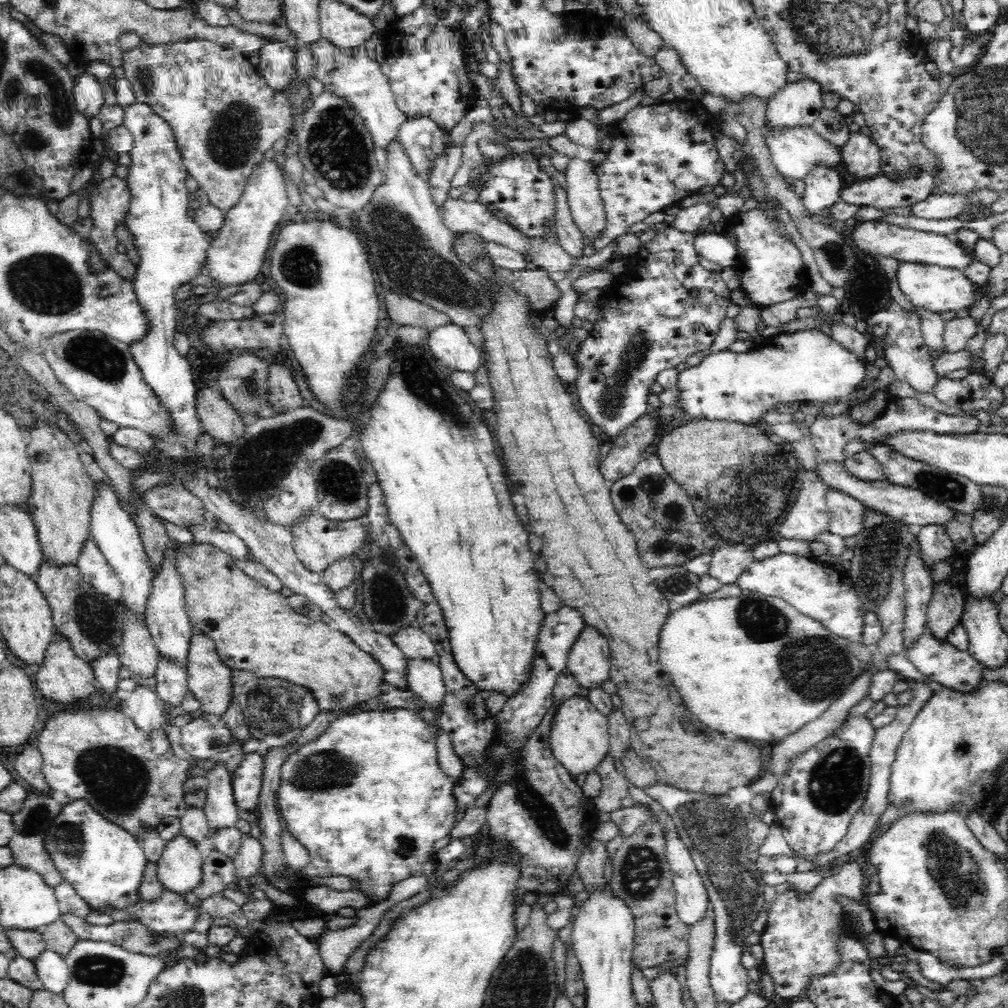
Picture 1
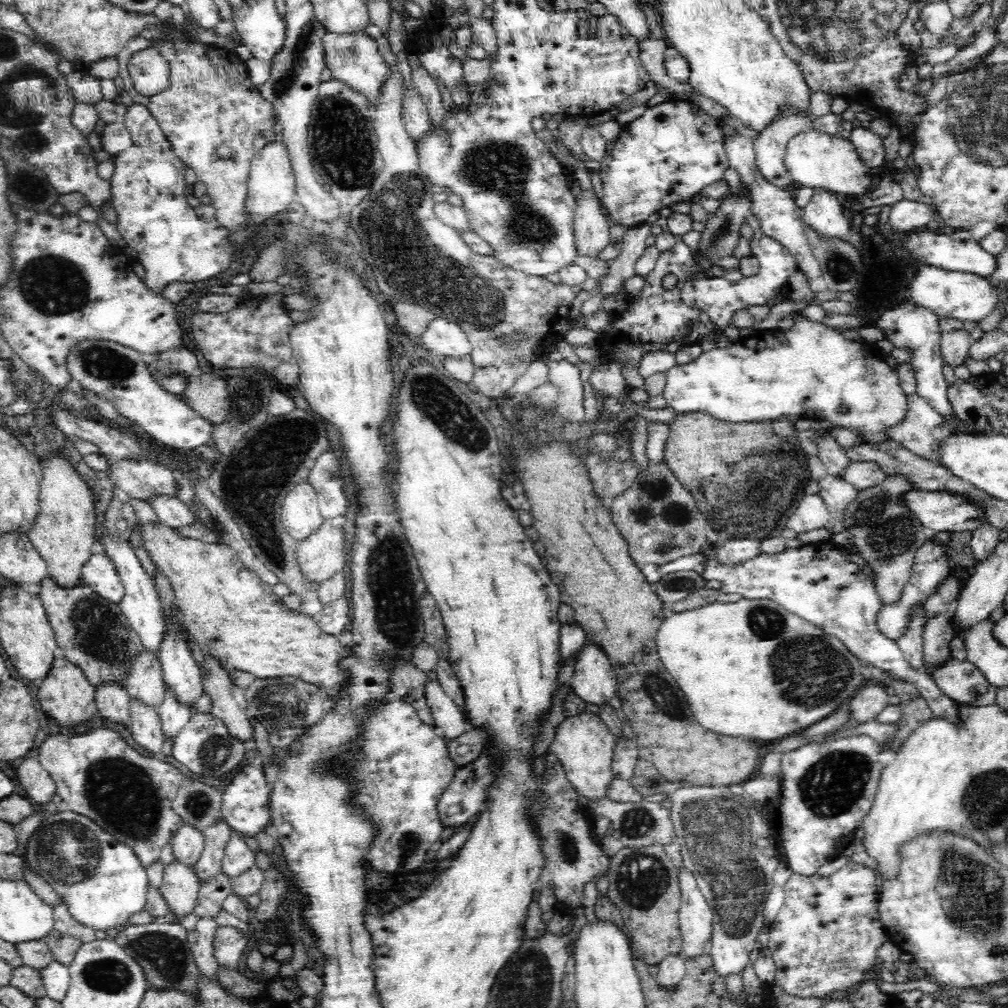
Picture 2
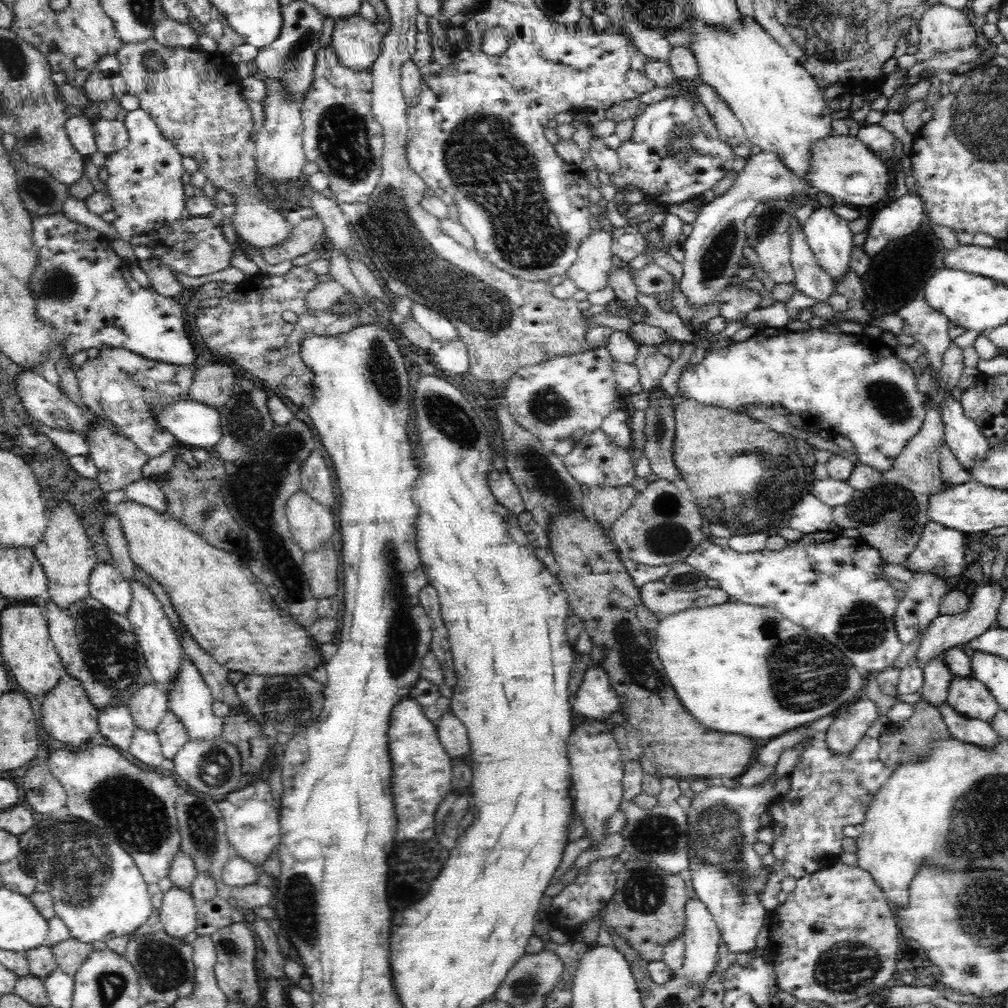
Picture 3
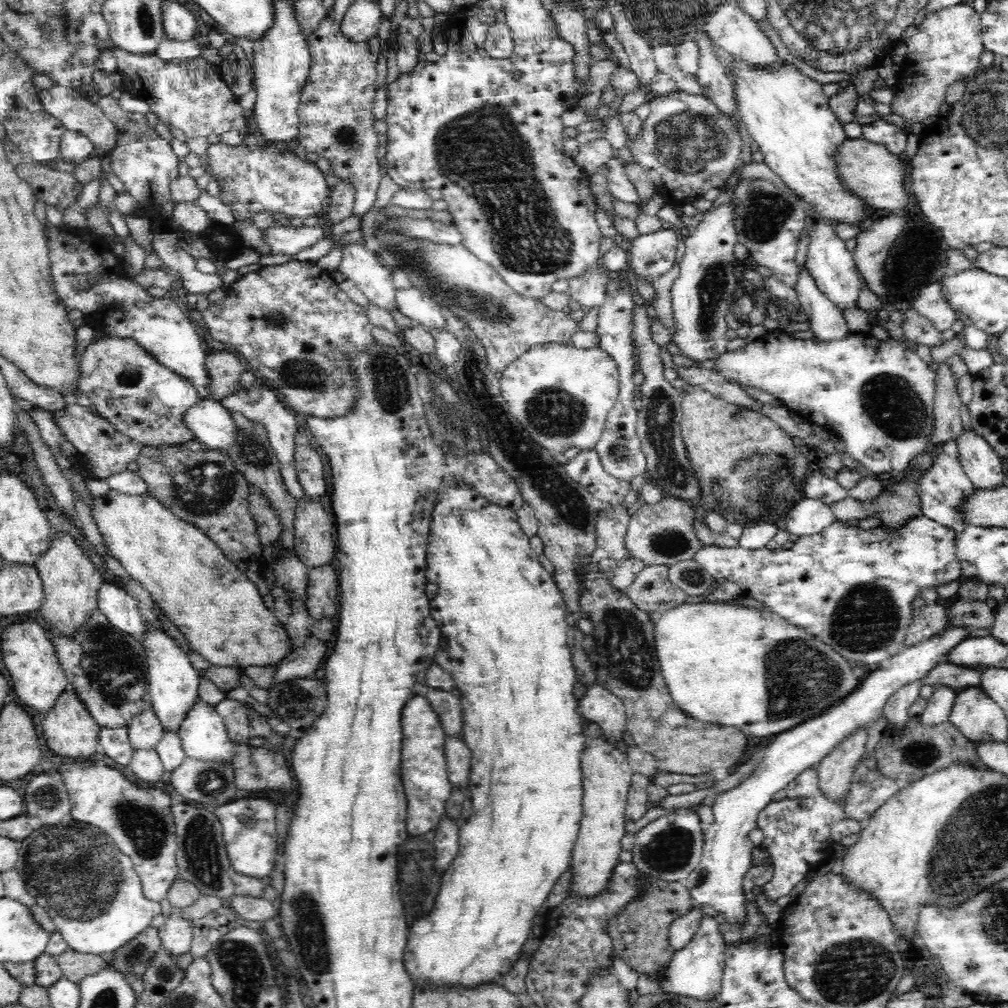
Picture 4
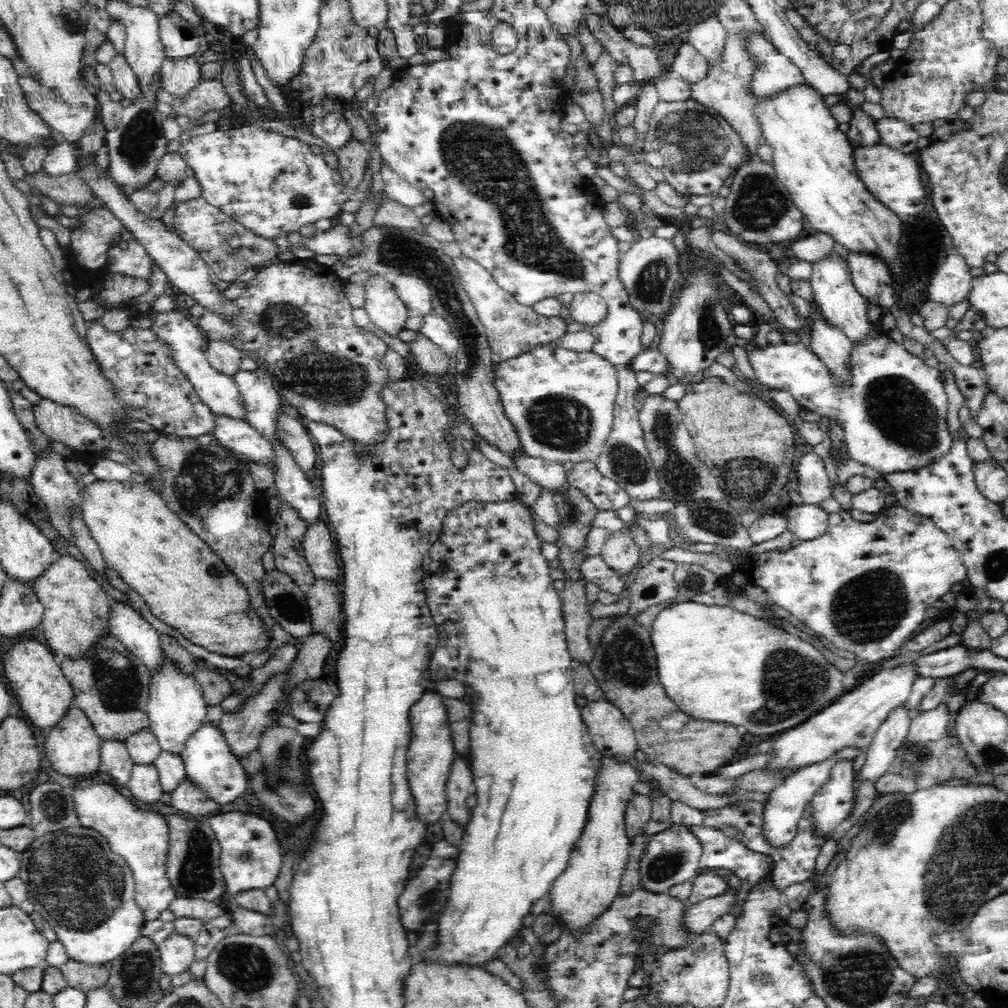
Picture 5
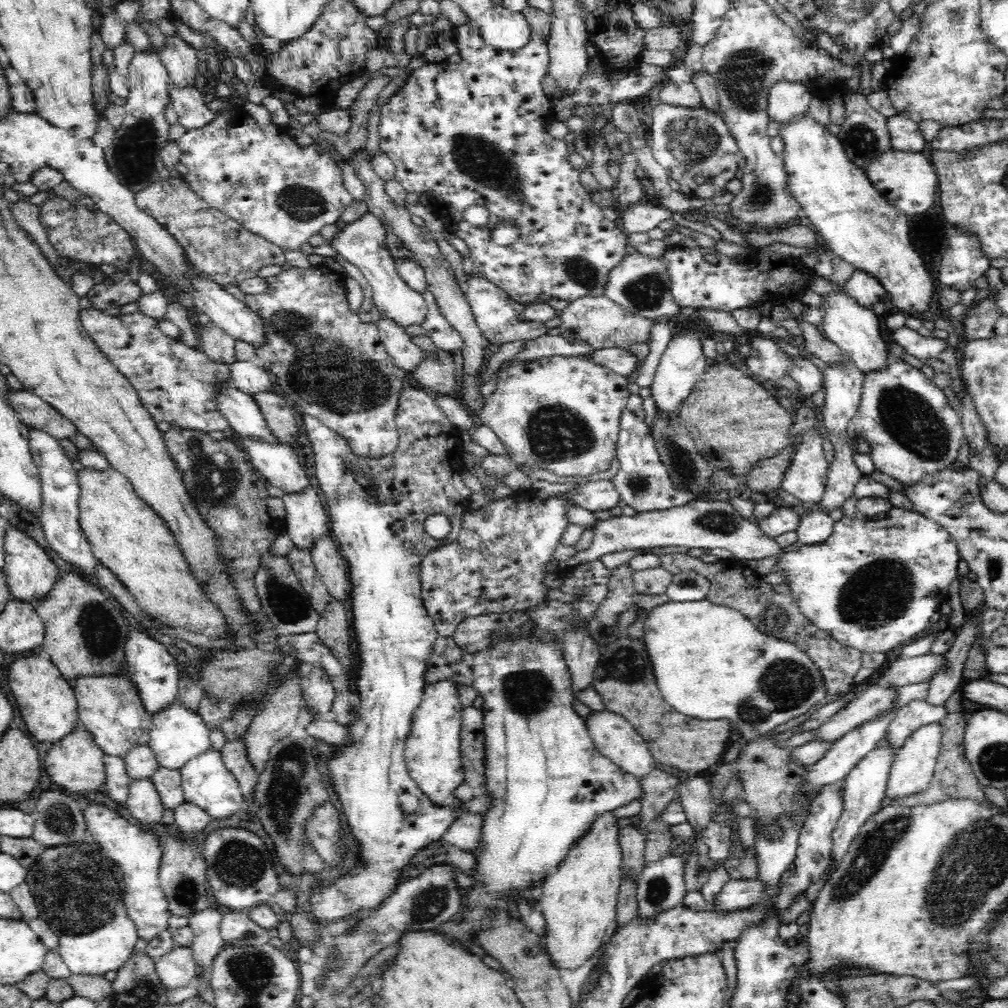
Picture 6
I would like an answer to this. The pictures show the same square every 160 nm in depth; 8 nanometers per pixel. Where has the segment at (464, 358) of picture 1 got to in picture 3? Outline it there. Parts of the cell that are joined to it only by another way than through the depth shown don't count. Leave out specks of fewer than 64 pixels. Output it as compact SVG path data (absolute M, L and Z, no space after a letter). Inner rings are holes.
M413 302L412 317L434 339L435 347L459 338L458 330L449 320L427 306Z

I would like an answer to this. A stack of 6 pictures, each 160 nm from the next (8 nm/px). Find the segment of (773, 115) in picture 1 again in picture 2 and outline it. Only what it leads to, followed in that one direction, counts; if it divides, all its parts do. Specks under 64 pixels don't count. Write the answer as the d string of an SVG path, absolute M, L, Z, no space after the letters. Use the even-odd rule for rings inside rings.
M784 106L766 124L766 128L753 139L755 163L766 182L778 187L778 189L794 193L797 185L787 173L786 165L783 164L783 155L786 154L787 142L790 142L794 135L806 133L813 129L814 118L815 116L810 113L810 110L802 110L800 106Z

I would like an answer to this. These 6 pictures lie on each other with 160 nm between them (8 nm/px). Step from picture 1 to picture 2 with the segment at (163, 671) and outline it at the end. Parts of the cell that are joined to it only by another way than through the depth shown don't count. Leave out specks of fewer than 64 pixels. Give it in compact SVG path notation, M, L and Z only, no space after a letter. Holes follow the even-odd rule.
M168 687L165 690L165 700L158 706L157 711L165 738L170 738L170 740L174 739L188 725L194 714L192 709L174 697L174 693Z

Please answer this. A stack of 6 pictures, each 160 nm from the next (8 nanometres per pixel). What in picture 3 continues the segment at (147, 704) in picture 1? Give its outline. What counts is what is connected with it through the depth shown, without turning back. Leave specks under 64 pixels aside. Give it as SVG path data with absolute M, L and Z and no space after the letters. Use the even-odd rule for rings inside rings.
M136 729L128 753L134 756L140 764L154 770L160 768L164 760L158 734L155 731Z

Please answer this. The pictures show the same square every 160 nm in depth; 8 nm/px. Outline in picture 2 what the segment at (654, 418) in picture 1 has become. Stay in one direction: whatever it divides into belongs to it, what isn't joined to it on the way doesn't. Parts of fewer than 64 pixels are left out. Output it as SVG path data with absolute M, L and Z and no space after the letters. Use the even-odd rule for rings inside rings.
M616 457L596 464L590 469L593 492L600 498L616 498L626 492L640 472L634 460L618 463Z

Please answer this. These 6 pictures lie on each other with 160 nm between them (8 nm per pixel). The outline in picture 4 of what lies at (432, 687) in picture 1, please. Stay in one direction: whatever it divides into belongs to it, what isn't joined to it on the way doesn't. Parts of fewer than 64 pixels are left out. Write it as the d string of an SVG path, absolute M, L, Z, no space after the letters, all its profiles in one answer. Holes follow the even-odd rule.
M462 736L444 738L444 754L450 785L454 789L469 789L471 752Z

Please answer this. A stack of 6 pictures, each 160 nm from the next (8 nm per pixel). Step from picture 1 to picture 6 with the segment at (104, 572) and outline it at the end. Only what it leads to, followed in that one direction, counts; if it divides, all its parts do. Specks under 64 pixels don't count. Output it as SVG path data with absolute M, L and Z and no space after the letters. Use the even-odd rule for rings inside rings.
M132 630L128 642L124 642L126 670L128 677L138 690L142 704L151 716L162 710L166 704L175 702L179 692L179 667L164 645L158 644L148 633Z

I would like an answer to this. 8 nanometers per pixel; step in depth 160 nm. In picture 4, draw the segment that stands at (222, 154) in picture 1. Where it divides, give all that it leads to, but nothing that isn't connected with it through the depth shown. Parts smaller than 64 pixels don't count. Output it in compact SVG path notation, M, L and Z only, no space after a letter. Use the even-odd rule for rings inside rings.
M116 46L111 50L117 58L117 72L126 77L130 83L131 94L146 101L152 108L151 111L168 124L168 128L170 126L182 128L182 132L186 134L186 140L208 136L208 134L219 136L228 130L246 132L246 125L251 124L249 119L244 118L244 110L238 104L238 100L234 100L236 96L232 89L222 80L219 66L208 63L206 59L198 56L192 62L166 62L157 54L132 54ZM274 222L274 228L264 232L264 238L270 244L274 255L290 255L290 257L314 246L326 236L326 232L319 224L314 228L306 225L302 228L292 228L291 224L284 226Z

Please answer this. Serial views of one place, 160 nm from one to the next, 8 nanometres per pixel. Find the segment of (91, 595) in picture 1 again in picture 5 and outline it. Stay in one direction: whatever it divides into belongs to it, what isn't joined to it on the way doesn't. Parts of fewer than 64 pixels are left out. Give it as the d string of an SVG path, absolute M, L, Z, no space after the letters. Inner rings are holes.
M110 632L102 634L90 648L78 659L61 660L59 666L73 687L74 704L88 716L99 739L125 742L126 738L149 727L150 672Z

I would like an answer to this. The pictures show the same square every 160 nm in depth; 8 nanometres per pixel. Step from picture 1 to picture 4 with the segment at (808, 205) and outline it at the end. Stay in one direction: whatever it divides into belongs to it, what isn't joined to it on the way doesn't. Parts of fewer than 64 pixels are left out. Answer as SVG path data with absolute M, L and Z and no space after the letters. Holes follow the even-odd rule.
M830 220L813 221L814 228L810 236L808 248L808 259L805 267L809 275L814 278L816 286L822 294L825 294L840 311L848 308L858 308L858 294L862 290L863 279L857 271L854 254L848 252L844 240L836 237L834 227L837 224L830 223Z

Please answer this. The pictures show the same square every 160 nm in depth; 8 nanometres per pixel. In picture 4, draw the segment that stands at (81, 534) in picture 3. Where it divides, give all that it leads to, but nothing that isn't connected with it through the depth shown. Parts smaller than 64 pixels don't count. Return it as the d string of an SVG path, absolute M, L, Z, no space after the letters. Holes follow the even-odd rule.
M60 531L54 534L50 548L34 564L43 582L40 612L49 629L60 634L74 634L98 606L98 588L104 579L88 557L70 534Z

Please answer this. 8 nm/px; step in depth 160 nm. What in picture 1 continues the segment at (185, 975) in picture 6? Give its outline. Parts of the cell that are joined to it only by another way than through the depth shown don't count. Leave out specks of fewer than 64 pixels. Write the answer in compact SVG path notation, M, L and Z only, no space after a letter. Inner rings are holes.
M181 832L166 842L157 862L157 877L165 890L186 894L200 884L203 863L196 844Z

